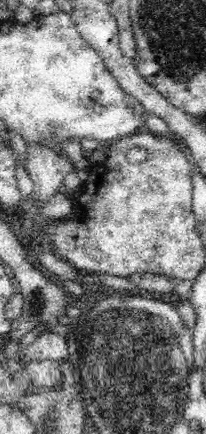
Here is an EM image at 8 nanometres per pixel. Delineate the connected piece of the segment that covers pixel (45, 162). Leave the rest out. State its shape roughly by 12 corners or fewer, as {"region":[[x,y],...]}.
{"region":[[38,140],[26,143],[34,206],[50,200],[75,169]]}

